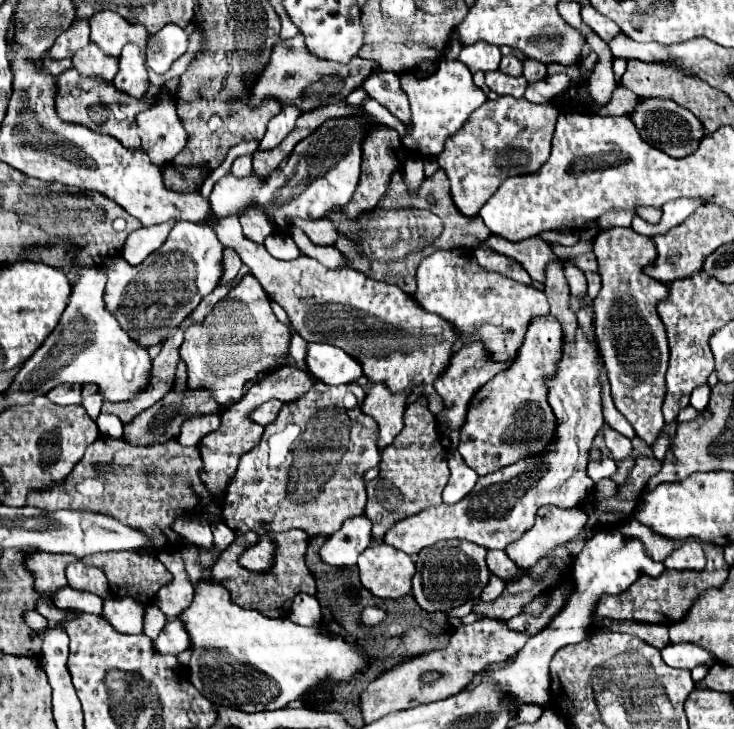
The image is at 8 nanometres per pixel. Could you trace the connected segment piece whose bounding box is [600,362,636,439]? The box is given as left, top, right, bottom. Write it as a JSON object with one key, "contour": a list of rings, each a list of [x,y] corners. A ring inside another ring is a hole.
{"contour":[[[600,363],[600,381],[602,383],[602,411],[604,420],[615,430],[632,439],[636,436],[631,424],[618,412],[611,397],[610,384],[604,364]]]}

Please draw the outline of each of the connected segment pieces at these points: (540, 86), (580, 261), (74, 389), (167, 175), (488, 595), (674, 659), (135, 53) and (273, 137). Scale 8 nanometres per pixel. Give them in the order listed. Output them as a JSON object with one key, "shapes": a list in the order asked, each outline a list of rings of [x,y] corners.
{"shapes":[[[[552,74],[550,78],[528,84],[524,98],[532,104],[542,104],[542,102],[552,102],[556,96],[560,96],[566,90],[568,90],[568,76],[566,74]]],[[[588,252],[588,254],[582,254],[582,256],[576,256],[572,258],[576,262],[576,266],[584,272],[598,272],[598,262],[596,262],[596,256],[594,252]]],[[[60,384],[60,386],[56,386],[56,388],[52,388],[52,390],[48,392],[48,398],[50,398],[54,404],[62,404],[62,406],[66,406],[66,404],[80,404],[80,402],[82,402],[80,390],[82,390],[82,388],[80,388],[78,384],[72,384],[72,386]]],[[[166,166],[164,168],[164,184],[172,190],[178,190],[178,192],[192,192],[192,190],[198,190],[200,188],[200,182],[206,178],[206,172],[202,168],[180,168],[176,170],[174,166]]],[[[492,574],[492,578],[488,580],[488,586],[484,586],[484,590],[482,590],[482,596],[480,596],[480,598],[482,598],[482,600],[486,600],[486,602],[492,602],[492,600],[496,600],[496,598],[504,592],[504,586],[506,586],[506,582]]],[[[668,644],[668,658],[664,658],[664,662],[672,668],[686,668],[692,670],[696,666],[714,666],[716,658],[712,658],[712,654],[708,654],[708,650],[704,648],[696,648],[692,644]]],[[[124,46],[120,54],[120,70],[112,82],[118,90],[136,98],[142,98],[146,94],[150,82],[144,64],[144,50],[140,50],[140,46]]],[[[284,106],[282,112],[270,120],[268,130],[266,130],[266,136],[258,144],[258,150],[264,152],[264,150],[276,148],[288,136],[288,132],[294,128],[294,122],[296,122],[296,118],[300,114],[302,112],[296,106]]]]}

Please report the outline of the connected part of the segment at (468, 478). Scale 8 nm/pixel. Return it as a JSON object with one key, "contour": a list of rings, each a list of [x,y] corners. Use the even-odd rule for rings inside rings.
{"contour":[[[456,452],[448,454],[448,468],[450,480],[443,490],[442,499],[446,504],[455,504],[472,490],[478,480],[478,474]]]}

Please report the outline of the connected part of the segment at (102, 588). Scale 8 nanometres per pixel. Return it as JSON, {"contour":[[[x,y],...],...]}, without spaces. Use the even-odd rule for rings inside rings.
{"contour":[[[82,560],[68,564],[66,568],[66,578],[70,588],[74,590],[82,590],[82,592],[92,592],[100,598],[108,598],[110,590],[108,590],[108,580],[104,576],[104,572],[96,566],[88,566]]]}

